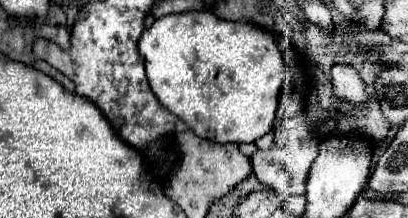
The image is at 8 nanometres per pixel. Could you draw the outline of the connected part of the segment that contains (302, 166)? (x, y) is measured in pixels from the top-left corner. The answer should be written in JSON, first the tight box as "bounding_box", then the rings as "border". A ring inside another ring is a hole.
{"bounding_box":[252,113,318,197],"border":[[[298,113],[292,119],[284,119],[282,125],[276,129],[274,145],[266,151],[256,151],[252,159],[252,173],[256,179],[272,189],[276,189],[280,195],[290,197],[290,195],[304,195],[306,191],[306,177],[308,169],[312,165],[312,156],[318,155],[318,145],[314,137],[316,127],[310,125],[308,119],[304,119],[304,113]]]}

